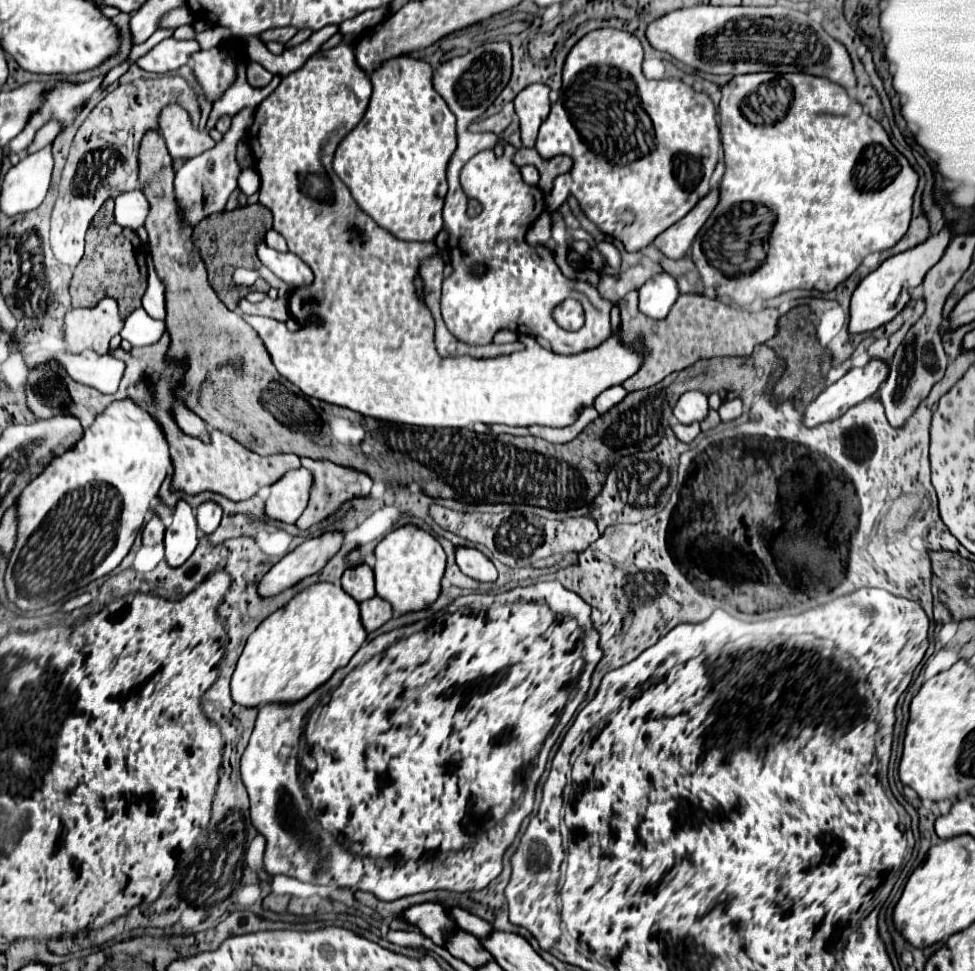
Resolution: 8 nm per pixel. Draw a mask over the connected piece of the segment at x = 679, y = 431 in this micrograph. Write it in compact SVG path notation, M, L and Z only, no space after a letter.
M677 423L675 427L673 427L673 433L675 433L675 437L679 439L679 441L683 441L683 443L691 443L697 435L699 435L699 423L691 423L691 425L681 425L681 423Z

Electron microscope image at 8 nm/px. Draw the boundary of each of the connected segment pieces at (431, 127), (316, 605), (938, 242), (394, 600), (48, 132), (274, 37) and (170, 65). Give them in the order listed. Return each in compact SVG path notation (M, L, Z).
M395 57L383 63L371 75L373 95L361 123L337 147L333 169L349 187L359 207L371 215L377 225L403 241L435 241L443 229L443 201L447 195L447 161L457 149L455 115L443 97L433 89L433 69L429 63L413 57Z
M315 583L305 587L251 633L231 677L231 697L249 707L299 701L323 685L335 669L347 665L365 639L359 603L341 585Z
M945 225L939 233L931 235L927 241L923 241L921 245L907 249L899 255L889 257L887 261L883 261L873 273L869 273L855 289L853 297L851 297L851 321L849 321L849 331L851 333L865 333L865 331L873 331L885 323L889 323L909 301L909 291L913 287L917 287L925 273L943 257L949 241L953 237L953 227Z
M409 523L391 531L375 547L375 589L377 595L393 605L395 611L419 611L429 607L441 591L441 577L445 571L445 551L441 543L421 527Z
M49 121L37 132L33 143L26 149L26 153L34 153L50 144L59 135L59 131L61 131L61 123L59 121Z
M277 27L277 29L267 29L267 31L261 35L261 41L263 41L263 43L269 43L269 41L287 43L295 33L297 33L295 27Z
M169 37L163 39L157 47L153 47L147 55L139 57L137 65L153 73L171 73L177 71L181 65L185 65L191 53L195 51L199 51L199 43L195 39L179 41L175 37Z

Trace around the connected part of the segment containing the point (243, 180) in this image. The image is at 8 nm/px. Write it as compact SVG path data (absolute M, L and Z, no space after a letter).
M243 169L239 173L239 187L243 189L245 195L255 193L259 189L259 173L255 169L253 171L251 169Z

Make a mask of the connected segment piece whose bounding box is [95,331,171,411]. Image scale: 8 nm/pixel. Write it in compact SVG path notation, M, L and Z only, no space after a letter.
M165 331L161 339L153 345L145 345L131 351L123 351L121 347L115 349L117 353L111 353L111 355L123 359L123 363L127 365L125 375L123 375L119 391L115 395L107 395L107 401L103 401L105 393L99 393L95 389L95 397L99 397L99 411L103 411L113 399L125 399L125 397L141 399L143 395L147 395L147 381L153 377L153 373L163 369L163 363L165 363L163 359L167 357L169 345L171 345L171 337Z

